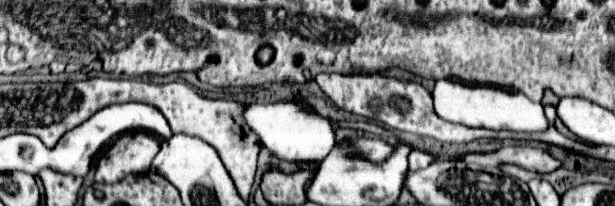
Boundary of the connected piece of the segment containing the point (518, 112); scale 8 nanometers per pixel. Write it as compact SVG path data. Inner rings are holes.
M442 79L436 81L436 87L432 91L434 97L434 109L436 113L452 123L462 123L468 127L484 127L494 131L546 131L548 119L544 115L544 107L532 99L528 99L520 91L504 91L500 87L478 87L478 85L466 85L454 79Z

